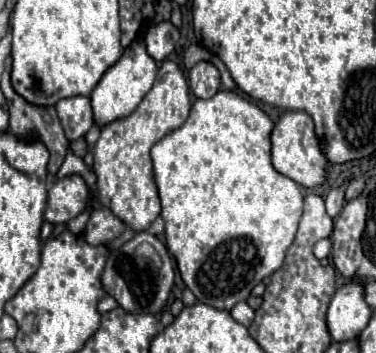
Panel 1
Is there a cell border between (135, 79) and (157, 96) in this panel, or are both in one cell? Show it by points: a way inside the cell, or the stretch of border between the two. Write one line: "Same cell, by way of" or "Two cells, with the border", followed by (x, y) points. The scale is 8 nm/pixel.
Two cells, with the border (101, 128), (113, 120), (130, 115), (136, 109), (141, 100), (146, 96), (146, 93), (153, 87), (159, 64)

